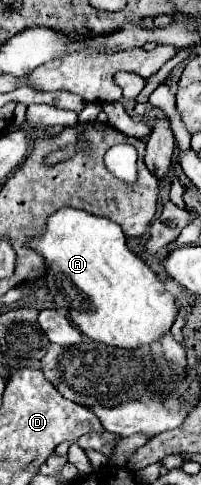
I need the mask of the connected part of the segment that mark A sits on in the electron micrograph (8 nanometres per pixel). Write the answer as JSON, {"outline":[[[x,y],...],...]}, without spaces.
{"outline":[[[61,207],[61,211],[55,211],[47,217],[43,233],[29,237],[27,247],[45,259],[45,281],[55,305],[69,309],[73,313],[73,323],[89,339],[131,349],[149,345],[171,329],[177,315],[175,297],[163,287],[163,283],[159,283],[155,271],[127,247],[125,233],[115,221],[91,215],[83,209]]]}

